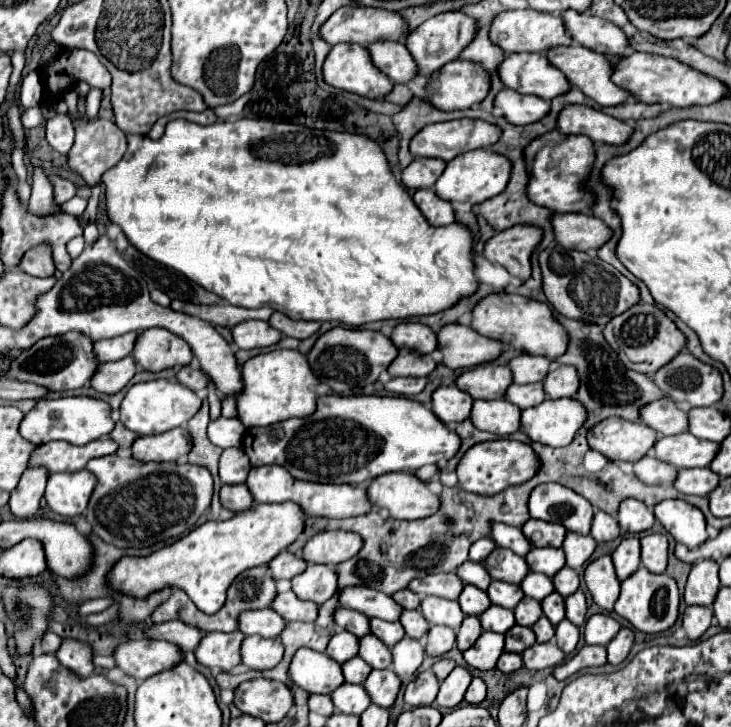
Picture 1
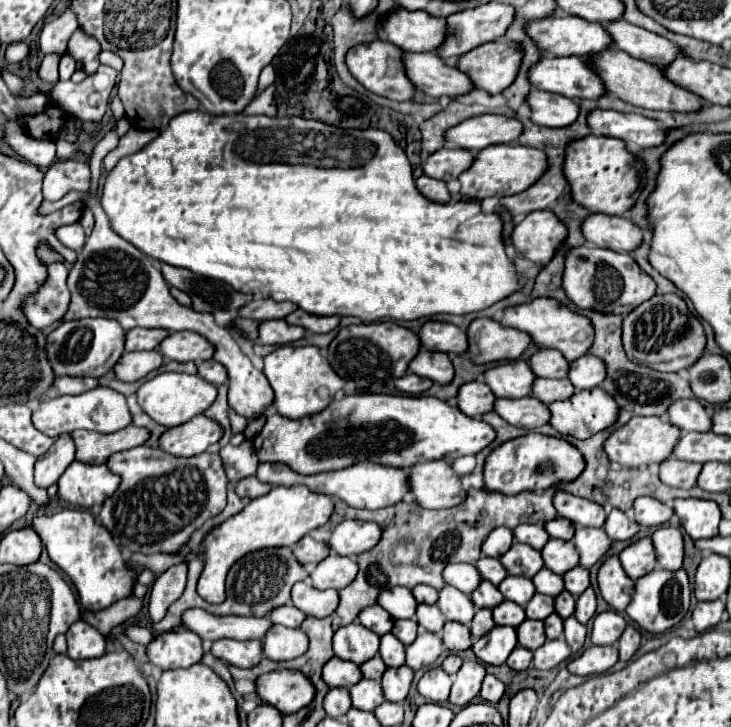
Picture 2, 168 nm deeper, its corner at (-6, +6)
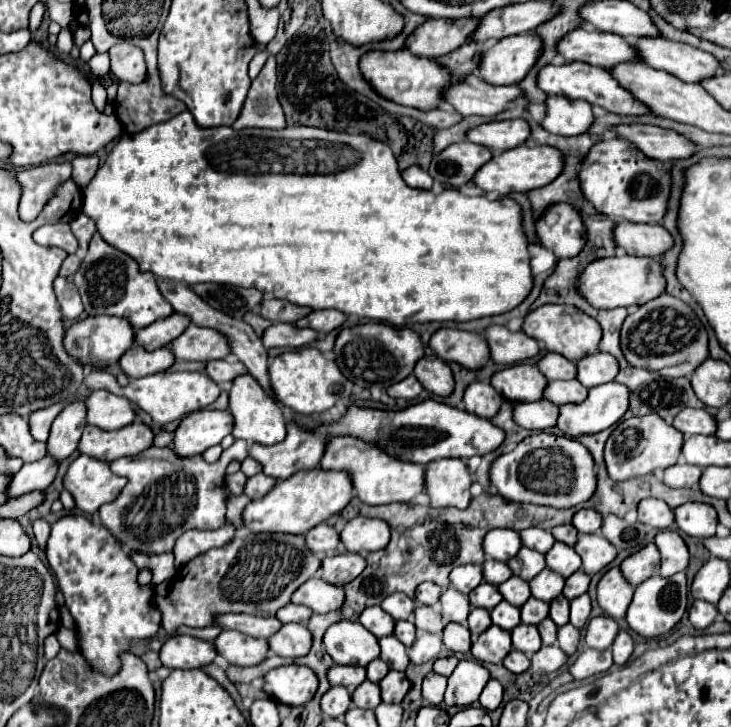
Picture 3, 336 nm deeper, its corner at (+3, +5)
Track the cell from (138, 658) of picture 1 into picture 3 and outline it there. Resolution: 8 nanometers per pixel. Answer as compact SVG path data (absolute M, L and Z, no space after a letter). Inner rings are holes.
M174 635L170 637L160 651L160 659L164 667L170 669L194 669L206 667L216 659L216 649L212 641L202 641L190 635Z

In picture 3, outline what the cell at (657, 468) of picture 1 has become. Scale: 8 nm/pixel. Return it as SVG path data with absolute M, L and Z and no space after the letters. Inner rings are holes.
M678 463L668 467L668 471L664 471L664 483L668 487L696 487L700 475L702 475L702 467Z

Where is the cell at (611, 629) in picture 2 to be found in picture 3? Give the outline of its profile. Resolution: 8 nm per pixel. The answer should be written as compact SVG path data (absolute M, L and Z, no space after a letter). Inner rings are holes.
M594 617L586 629L586 645L592 649L608 649L618 635L618 625L610 617Z

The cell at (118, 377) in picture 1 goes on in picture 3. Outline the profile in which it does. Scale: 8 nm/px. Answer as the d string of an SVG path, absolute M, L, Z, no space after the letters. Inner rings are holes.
M134 345L120 359L122 371L132 379L166 371L168 367L172 367L172 363L174 363L174 353L170 351L170 347L146 351L140 345Z

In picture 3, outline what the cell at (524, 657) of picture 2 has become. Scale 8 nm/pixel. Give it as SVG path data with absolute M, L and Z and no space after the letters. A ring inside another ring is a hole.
M510 651L504 659L504 667L518 675L518 673L524 673L530 667L530 659L520 651Z

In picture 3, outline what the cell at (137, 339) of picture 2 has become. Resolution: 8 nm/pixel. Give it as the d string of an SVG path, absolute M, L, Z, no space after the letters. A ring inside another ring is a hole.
M174 313L166 319L154 321L152 325L148 325L144 329L138 329L134 343L148 349L148 351L154 351L154 349L170 345L178 335L184 333L184 329L188 325L190 325L190 319L186 315Z

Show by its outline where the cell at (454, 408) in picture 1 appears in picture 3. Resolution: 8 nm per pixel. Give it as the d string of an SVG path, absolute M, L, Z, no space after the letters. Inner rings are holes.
M484 381L472 383L464 393L466 411L486 419L492 419L500 411L502 401L504 397L490 383L484 383Z

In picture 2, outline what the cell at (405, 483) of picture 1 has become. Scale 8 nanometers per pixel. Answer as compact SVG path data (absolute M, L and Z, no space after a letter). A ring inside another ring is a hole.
M445 460L411 466L407 482L415 502L421 508L453 508L467 496L467 492L461 488L459 476Z

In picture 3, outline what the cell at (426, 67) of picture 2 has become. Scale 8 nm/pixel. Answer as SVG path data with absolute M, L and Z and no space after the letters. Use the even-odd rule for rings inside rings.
M478 73L468 75L462 83L452 83L444 93L444 99L464 117L468 115L482 115L482 117L496 117L498 113L506 111L506 107L524 97L524 91L518 85L496 87L480 79Z

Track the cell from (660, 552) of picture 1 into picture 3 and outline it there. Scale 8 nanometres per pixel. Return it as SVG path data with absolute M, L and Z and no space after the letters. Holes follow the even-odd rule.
M662 531L656 535L654 541L662 553L662 565L660 565L660 575L662 577L672 577L688 567L690 553L684 543L684 539L676 531Z

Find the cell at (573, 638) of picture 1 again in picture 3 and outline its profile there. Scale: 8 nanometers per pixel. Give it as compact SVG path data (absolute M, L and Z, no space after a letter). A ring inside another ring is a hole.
M566 623L558 629L558 645L566 655L572 655L576 651L578 641L580 641L580 631L576 627L572 627L570 623Z

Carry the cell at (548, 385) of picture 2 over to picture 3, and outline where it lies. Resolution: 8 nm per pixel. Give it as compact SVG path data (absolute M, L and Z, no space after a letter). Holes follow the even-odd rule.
M572 379L572 381L550 381L546 391L544 391L544 397L556 405L582 403L586 399L586 395L588 395L588 389L576 379Z

